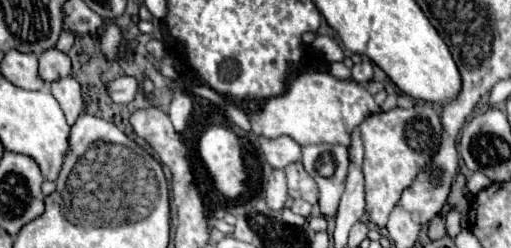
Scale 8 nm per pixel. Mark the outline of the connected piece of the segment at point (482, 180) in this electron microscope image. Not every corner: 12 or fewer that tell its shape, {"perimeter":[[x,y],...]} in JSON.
{"perimeter":[[475,172],[467,178],[467,190],[477,194],[493,180],[485,174]]}

